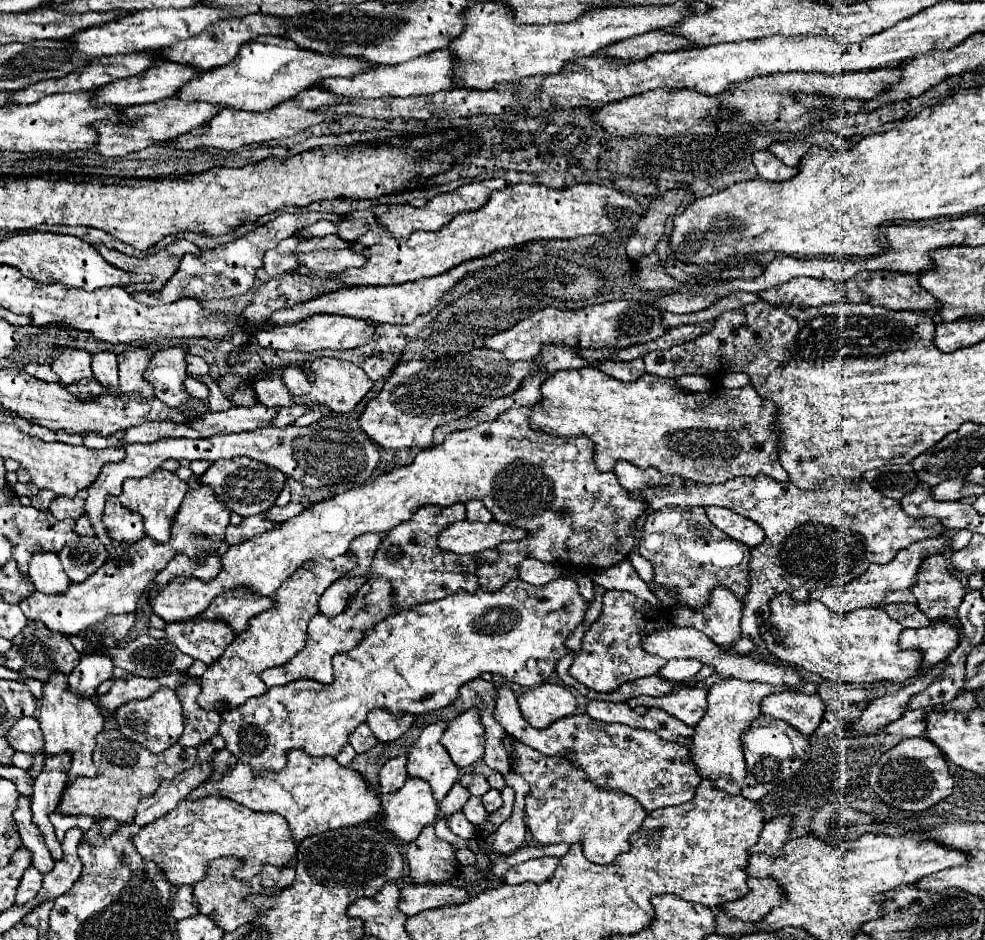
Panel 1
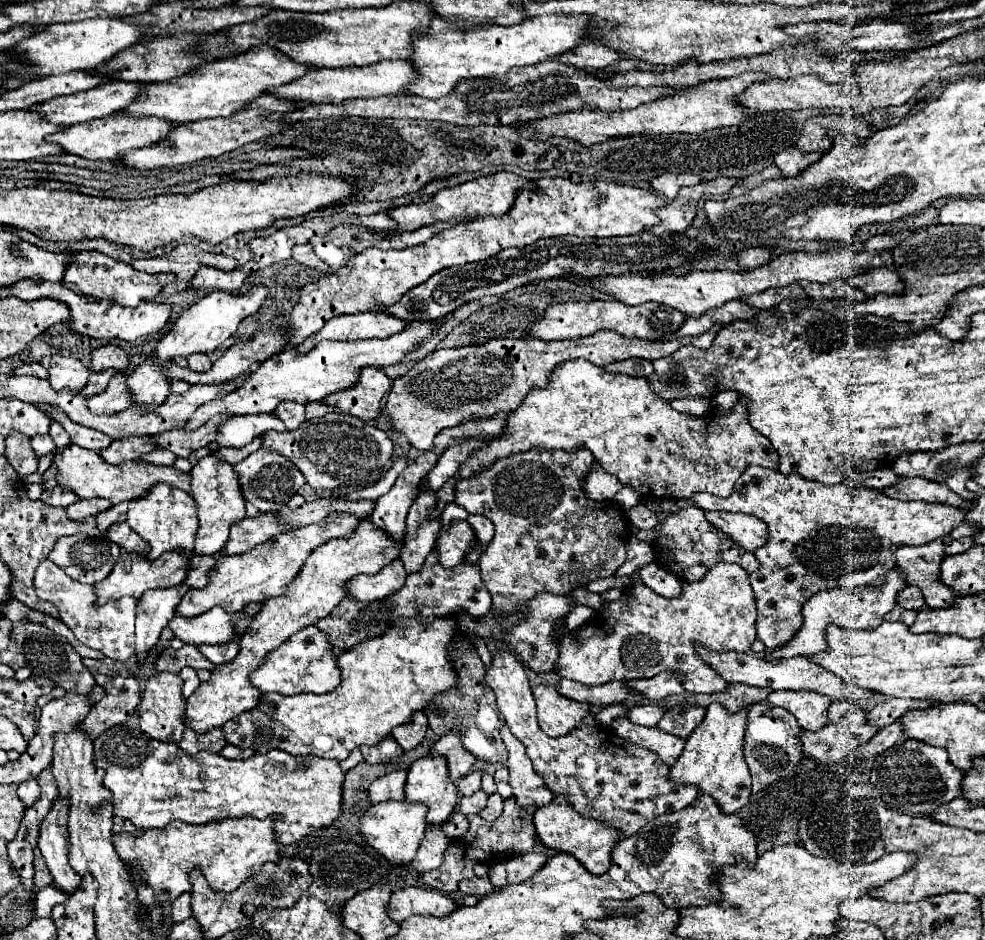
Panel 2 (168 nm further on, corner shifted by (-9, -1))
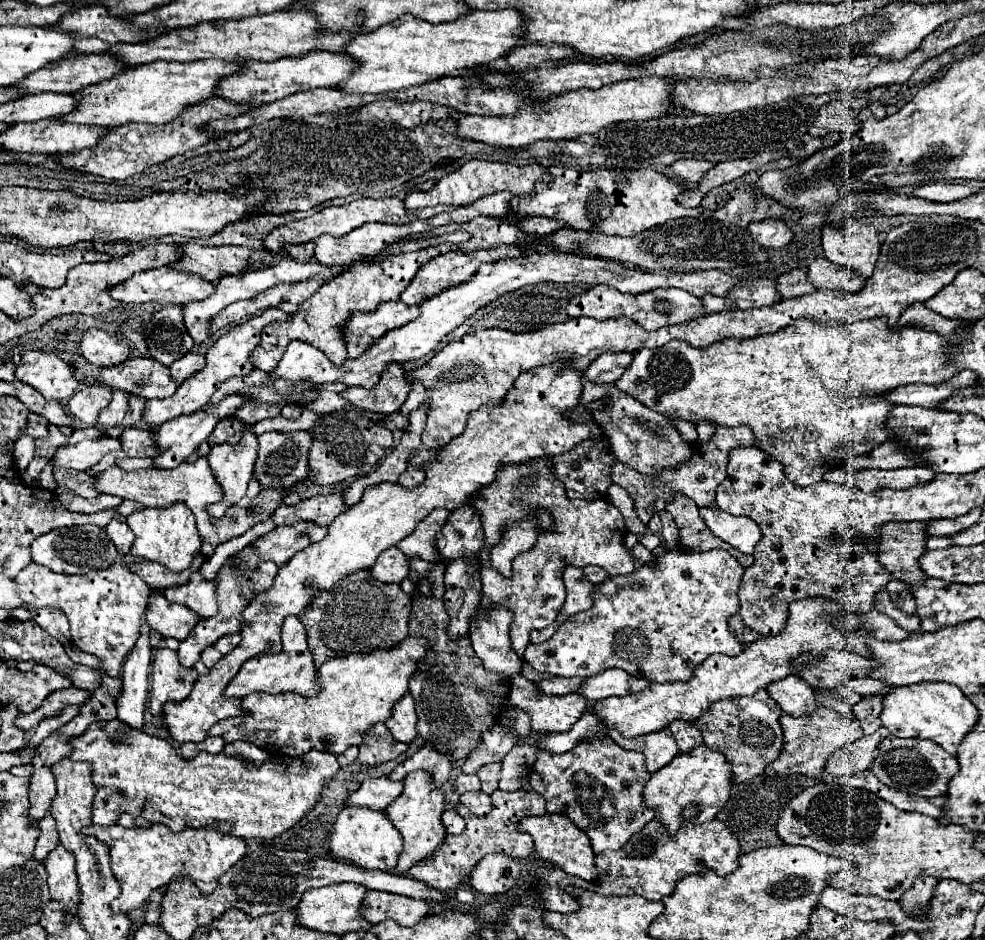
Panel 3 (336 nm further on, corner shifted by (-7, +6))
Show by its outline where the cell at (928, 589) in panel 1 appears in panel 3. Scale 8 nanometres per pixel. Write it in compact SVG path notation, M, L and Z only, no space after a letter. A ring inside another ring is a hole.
M885 522L879 528L879 562L895 580L923 582L919 556L925 552L925 522Z

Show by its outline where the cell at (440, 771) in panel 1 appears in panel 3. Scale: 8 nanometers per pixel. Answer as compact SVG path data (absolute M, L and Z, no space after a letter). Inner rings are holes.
M421 770L415 774L407 774L407 778L403 780L403 786L405 788L403 788L401 796L393 804L389 804L385 810L391 824L403 836L403 850L397 858L395 874L405 874L413 864L433 858L435 850L441 846L441 842L445 838L445 830L441 824L441 814L443 814L443 806L445 806L443 792L433 786L429 774L421 772Z

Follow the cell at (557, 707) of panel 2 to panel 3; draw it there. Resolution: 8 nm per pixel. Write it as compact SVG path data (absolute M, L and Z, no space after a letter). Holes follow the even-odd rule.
M521 674L511 678L509 702L523 708L531 718L531 728L537 734L545 732L569 732L587 708L587 700L579 694L543 696L535 690L535 684Z

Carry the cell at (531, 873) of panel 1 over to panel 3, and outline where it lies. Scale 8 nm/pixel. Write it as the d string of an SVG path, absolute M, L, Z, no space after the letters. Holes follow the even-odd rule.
M487 854L469 874L469 886L487 896L501 896L517 886L521 874L519 860L503 854Z

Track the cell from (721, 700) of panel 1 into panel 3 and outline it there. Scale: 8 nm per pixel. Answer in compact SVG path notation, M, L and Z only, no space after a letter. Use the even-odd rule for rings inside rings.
M707 746L695 748L691 754L679 754L667 764L663 770L657 770L643 790L643 804L647 804L651 810L655 810L655 820L661 822L669 834L675 834L679 826L683 824L683 810L689 804L697 806L697 824L709 822L715 818L715 814L725 806L727 794L731 788L731 766L727 766L727 760L723 754L715 750L707 750Z

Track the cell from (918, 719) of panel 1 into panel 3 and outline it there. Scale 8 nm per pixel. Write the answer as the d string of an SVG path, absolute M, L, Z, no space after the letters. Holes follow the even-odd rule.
M879 728L869 736L861 736L859 740L847 744L845 748L829 756L829 760L825 762L825 772L833 776L849 776L849 774L867 770L875 758L875 750L879 742L889 736L891 734L887 728Z

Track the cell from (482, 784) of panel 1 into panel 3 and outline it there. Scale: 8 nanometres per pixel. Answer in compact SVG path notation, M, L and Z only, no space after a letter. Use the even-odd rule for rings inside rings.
M493 762L493 764L485 764L477 770L477 776L481 780L481 790L485 794L493 794L497 790L499 784L499 770L501 770L501 762Z

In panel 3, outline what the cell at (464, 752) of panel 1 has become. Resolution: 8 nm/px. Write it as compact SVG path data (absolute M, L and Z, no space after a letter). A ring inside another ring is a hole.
M423 746L411 758L407 758L405 762L401 762L387 778L391 778L391 780L403 780L409 772L425 770L425 772L431 774L433 784L441 788L449 780L449 774L451 774L453 766L455 766L455 762L449 760L445 754L439 754L437 750L431 750L429 746Z

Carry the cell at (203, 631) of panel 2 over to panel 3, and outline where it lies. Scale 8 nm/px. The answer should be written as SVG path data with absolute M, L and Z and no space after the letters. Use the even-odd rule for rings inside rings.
M149 594L149 604L147 604L147 624L157 630L163 638L175 638L175 640L185 640L187 634L193 630L193 626L199 622L191 610L167 602L163 594Z

